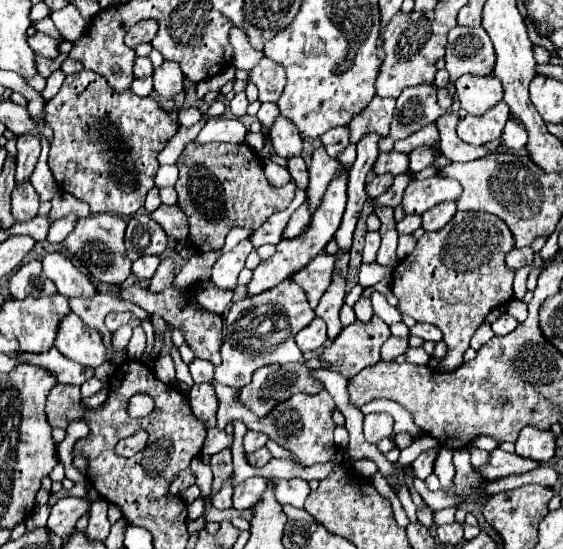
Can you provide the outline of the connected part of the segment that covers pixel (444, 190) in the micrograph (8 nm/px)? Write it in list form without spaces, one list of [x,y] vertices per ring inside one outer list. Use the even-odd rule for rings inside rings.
[[[437,174],[425,180],[409,182],[401,204],[405,208],[405,214],[423,214],[425,210],[445,200],[457,202],[459,196],[461,196],[461,184],[457,184],[457,180],[453,178]]]

